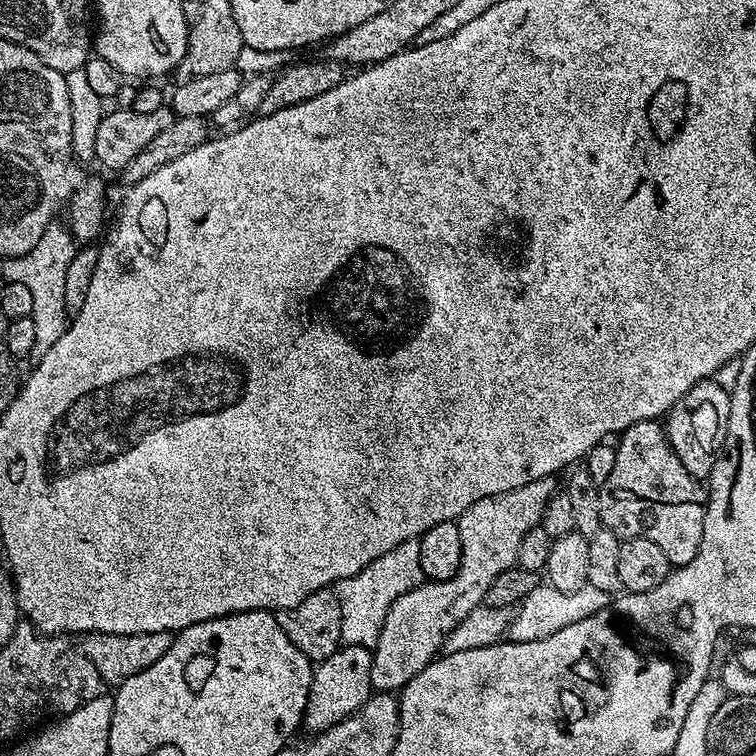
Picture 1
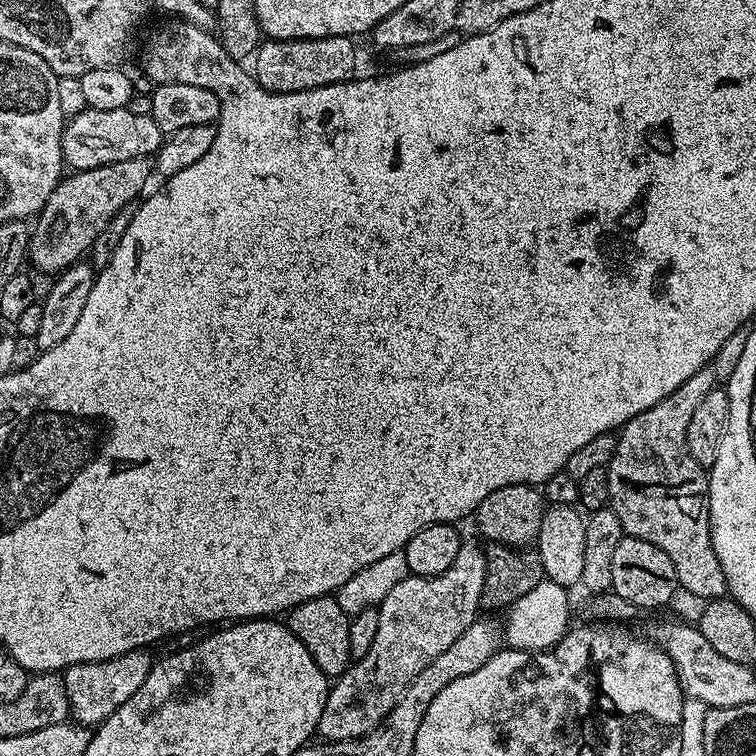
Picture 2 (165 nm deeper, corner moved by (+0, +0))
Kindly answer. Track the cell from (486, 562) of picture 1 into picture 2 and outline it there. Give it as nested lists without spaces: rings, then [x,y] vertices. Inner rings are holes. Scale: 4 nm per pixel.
[[[468,542],[461,543],[458,558],[450,562],[450,570],[442,570],[437,576],[410,574],[398,582],[378,606],[378,635],[370,650],[335,677],[329,687],[319,735],[331,742],[356,740],[374,731],[390,710],[394,710],[400,695],[412,685],[414,678],[478,619],[483,585],[484,548]]]

